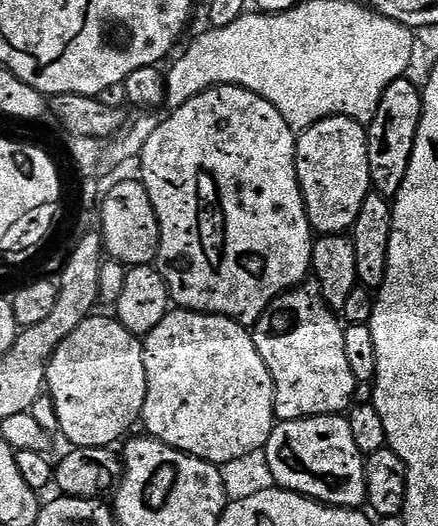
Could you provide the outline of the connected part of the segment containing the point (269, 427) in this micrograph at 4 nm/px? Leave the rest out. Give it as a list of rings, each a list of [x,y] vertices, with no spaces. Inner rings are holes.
[[[172,308],[149,331],[143,341],[147,376],[147,398],[141,425],[146,436],[188,453],[211,465],[222,466],[241,459],[250,452],[266,450],[267,440],[275,430],[275,384],[265,359],[255,346],[255,338],[233,319],[213,313],[195,313],[192,309]]]

